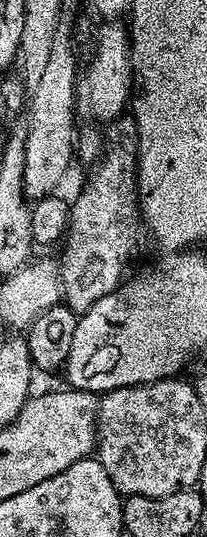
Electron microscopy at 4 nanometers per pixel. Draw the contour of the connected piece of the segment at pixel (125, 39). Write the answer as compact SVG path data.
M107 20L104 26L95 34L95 51L91 54L91 59L87 62L87 67L82 67L75 83L75 96L77 106L80 111L83 110L91 119L99 124L108 124L114 121L128 109L129 99L133 94L133 71L131 69L131 36L126 25L122 26L122 21Z

